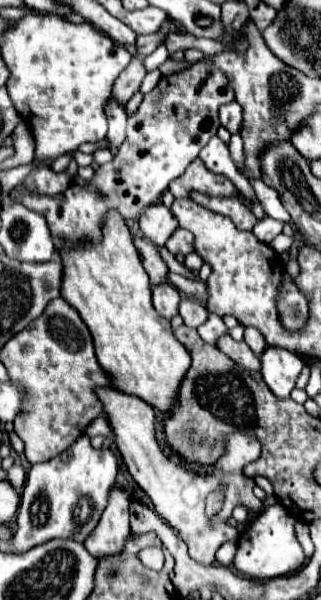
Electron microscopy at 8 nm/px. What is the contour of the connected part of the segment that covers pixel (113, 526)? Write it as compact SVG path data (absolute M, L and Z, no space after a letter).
M119 483L113 485L107 507L101 513L101 519L95 531L85 539L85 549L93 557L105 557L105 555L115 555L123 551L125 539L127 535L131 535L129 505L131 501L125 489Z

